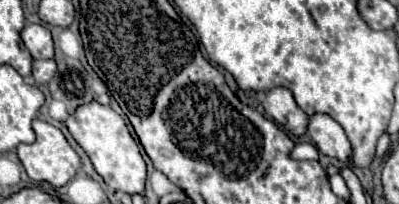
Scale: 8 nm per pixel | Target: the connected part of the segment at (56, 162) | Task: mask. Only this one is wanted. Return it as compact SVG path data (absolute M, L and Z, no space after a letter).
M35 119L33 121L33 131L37 135L35 143L31 145L25 145L21 143L17 147L17 157L19 161L23 163L27 175L33 179L33 181L47 181L51 183L53 187L61 187L65 185L81 167L81 161L79 161L79 155L73 151L73 147L69 145L69 141L65 139L65 135L53 127L51 123L47 121L41 121L41 119Z

